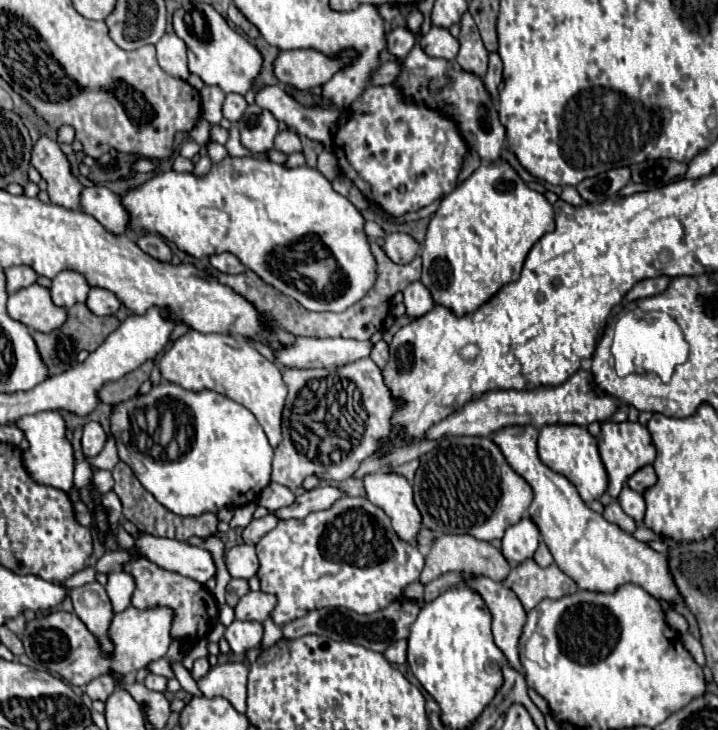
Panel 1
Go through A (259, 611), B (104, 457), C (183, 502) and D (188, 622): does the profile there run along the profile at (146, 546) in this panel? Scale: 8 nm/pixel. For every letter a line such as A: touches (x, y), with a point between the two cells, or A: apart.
A: apart
B: apart
C: apart
D: touches (173, 571)

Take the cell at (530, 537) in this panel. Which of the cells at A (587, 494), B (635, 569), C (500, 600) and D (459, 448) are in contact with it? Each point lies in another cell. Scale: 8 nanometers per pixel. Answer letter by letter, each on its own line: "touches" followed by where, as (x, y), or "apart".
A: apart
B: touches (535, 525)
C: apart
D: touches (512, 524)

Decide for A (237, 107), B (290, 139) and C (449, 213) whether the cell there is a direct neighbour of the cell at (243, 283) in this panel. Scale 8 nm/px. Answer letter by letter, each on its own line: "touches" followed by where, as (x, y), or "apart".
A: apart
B: apart
C: touches (421, 266)

